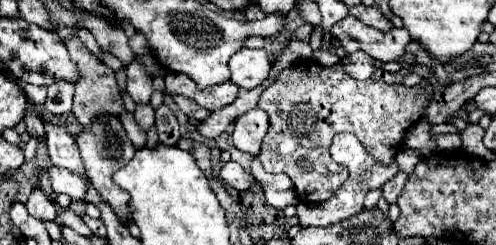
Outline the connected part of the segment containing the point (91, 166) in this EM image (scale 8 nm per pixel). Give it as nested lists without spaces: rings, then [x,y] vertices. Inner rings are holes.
[[[98,115],[92,121],[92,127],[82,127],[82,131],[78,131],[74,135],[74,139],[76,139],[76,145],[80,149],[80,155],[82,155],[82,161],[84,161],[84,167],[86,167],[86,173],[88,173],[92,185],[98,189],[102,199],[112,205],[116,215],[126,223],[132,217],[130,207],[128,207],[128,193],[124,189],[116,187],[116,183],[112,181],[112,175],[120,167],[124,167],[134,155],[134,145],[126,135],[124,125],[114,115]]]

